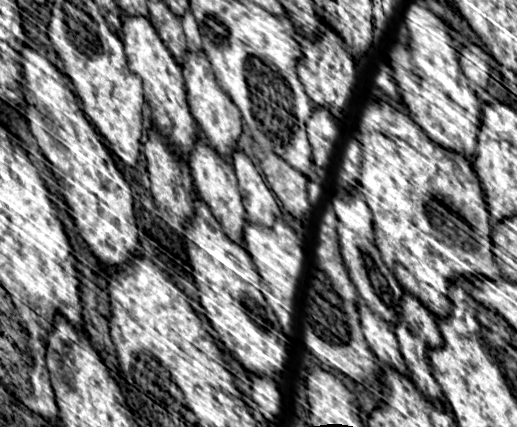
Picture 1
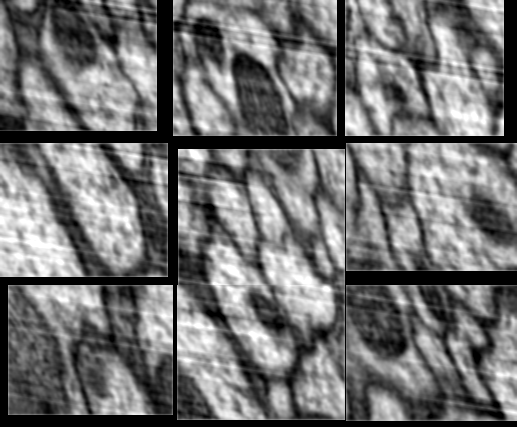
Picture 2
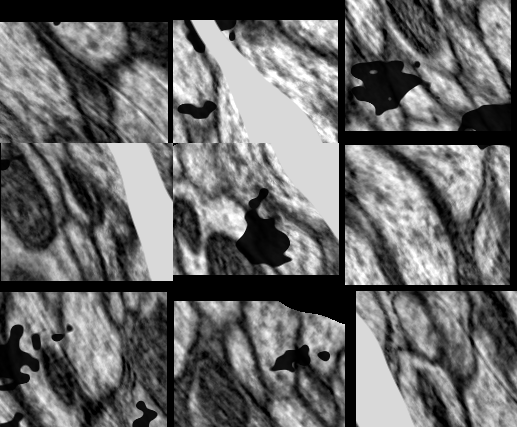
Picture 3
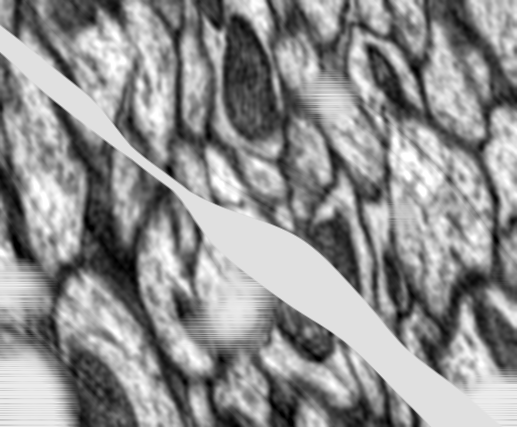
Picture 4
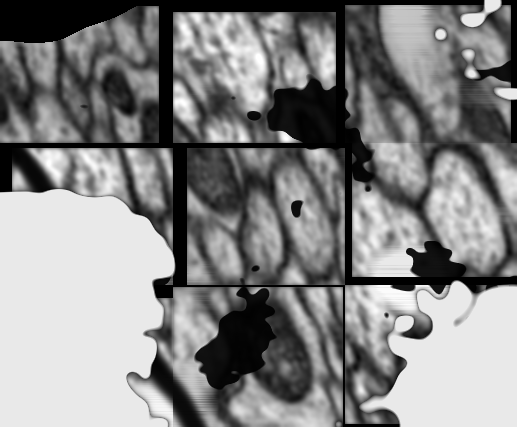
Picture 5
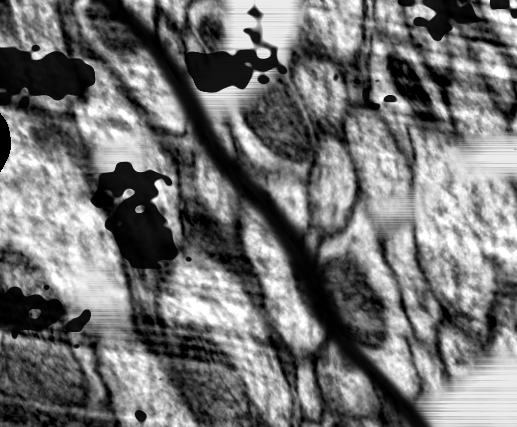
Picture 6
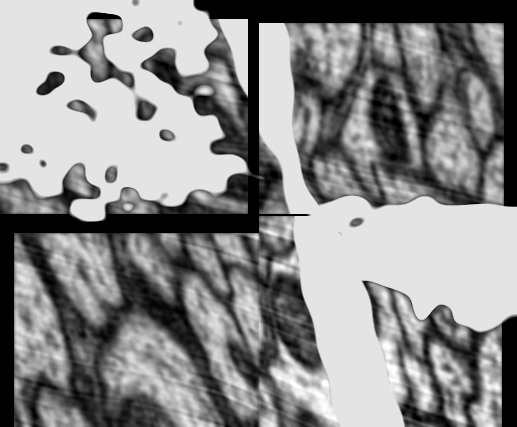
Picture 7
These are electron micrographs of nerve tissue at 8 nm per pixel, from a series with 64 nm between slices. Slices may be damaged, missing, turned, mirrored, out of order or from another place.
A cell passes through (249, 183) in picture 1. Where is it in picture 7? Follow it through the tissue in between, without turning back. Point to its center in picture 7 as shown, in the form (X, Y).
(231, 247)

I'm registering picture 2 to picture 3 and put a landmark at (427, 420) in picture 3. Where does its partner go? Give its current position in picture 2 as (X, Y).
(386, 109)

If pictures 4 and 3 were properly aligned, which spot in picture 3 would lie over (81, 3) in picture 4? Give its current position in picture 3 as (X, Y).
(232, 412)

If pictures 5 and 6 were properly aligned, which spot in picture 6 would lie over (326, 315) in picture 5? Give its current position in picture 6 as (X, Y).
(406, 264)

